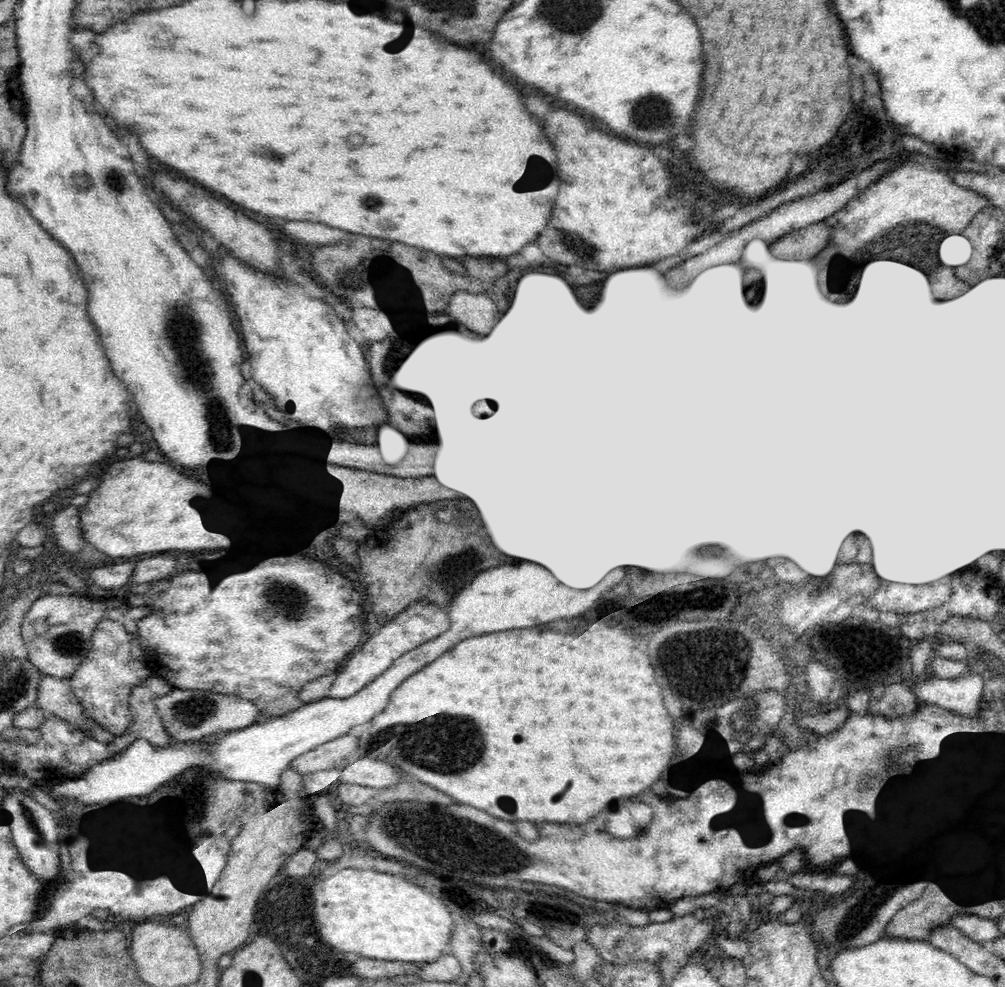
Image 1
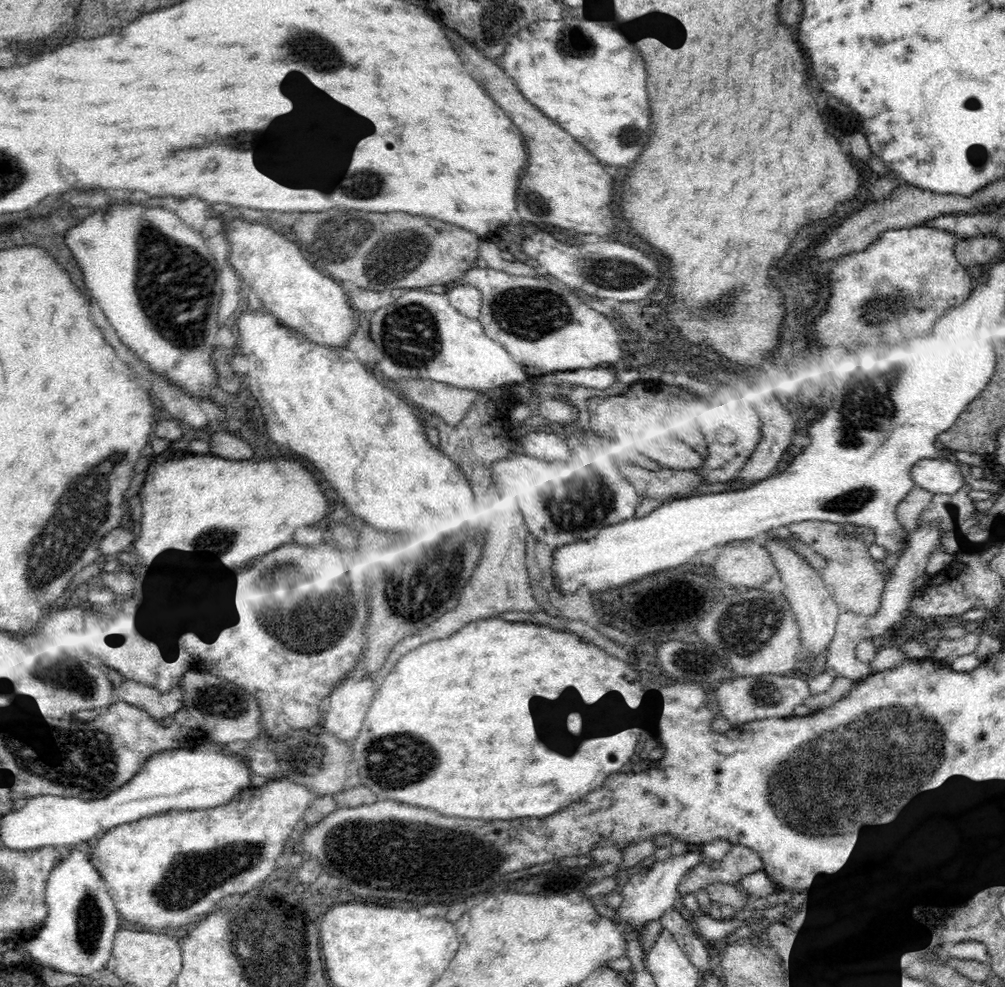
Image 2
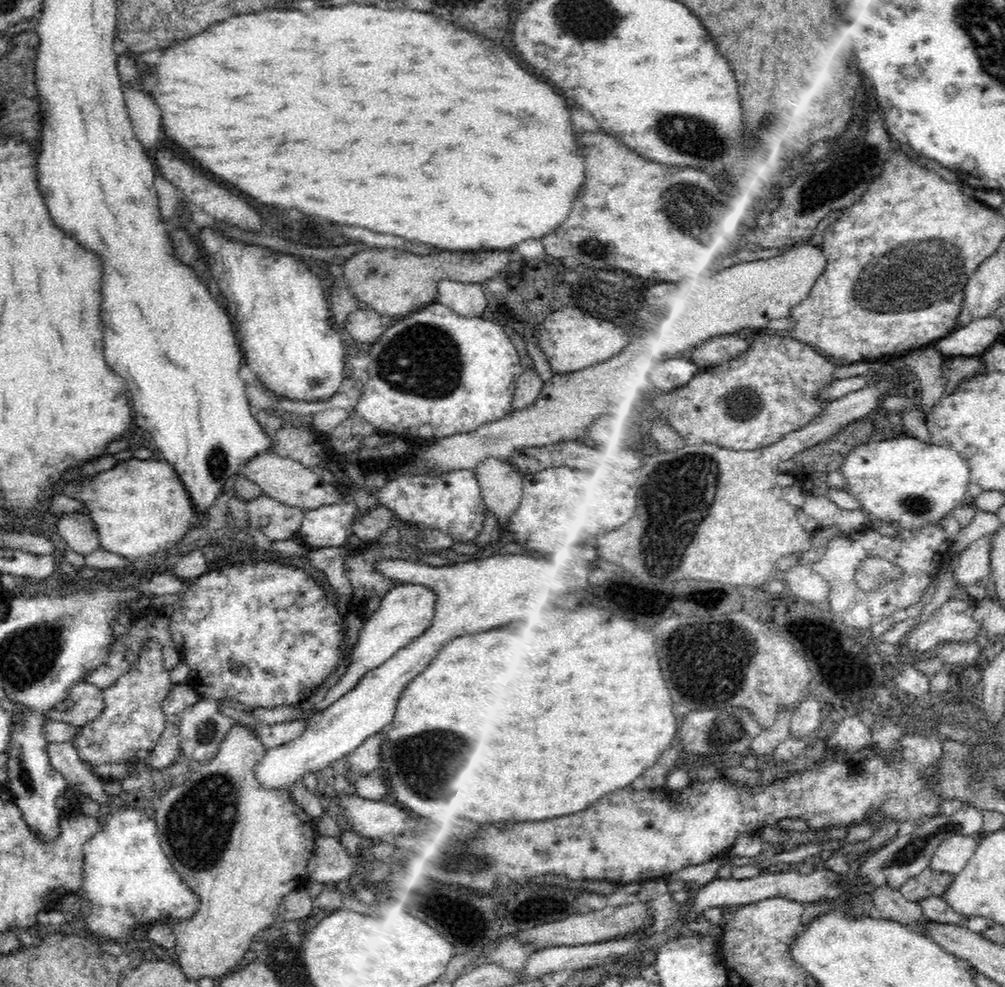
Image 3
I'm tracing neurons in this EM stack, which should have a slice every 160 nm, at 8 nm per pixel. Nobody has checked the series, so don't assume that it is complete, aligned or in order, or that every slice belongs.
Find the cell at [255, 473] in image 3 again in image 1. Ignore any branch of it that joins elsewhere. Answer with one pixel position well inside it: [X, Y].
[369, 495]

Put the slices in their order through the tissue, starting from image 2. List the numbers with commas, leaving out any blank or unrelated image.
2, 1, 3

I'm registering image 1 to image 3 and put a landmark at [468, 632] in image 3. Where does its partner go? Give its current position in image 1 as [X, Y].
[477, 634]

